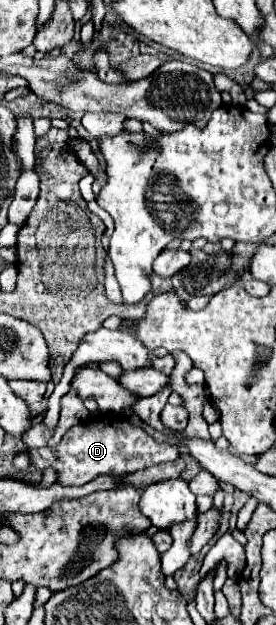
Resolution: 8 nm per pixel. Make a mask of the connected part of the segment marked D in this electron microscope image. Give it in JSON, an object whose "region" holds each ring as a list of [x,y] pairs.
{"region":[[[84,423],[82,427],[84,427],[82,433],[80,429],[70,429],[56,449],[42,447],[42,449],[30,451],[32,463],[40,471],[46,467],[56,467],[58,483],[62,485],[84,485],[98,475],[130,475],[150,465],[176,461],[178,457],[172,445],[154,441],[150,433],[146,433],[142,427],[136,427],[136,425],[132,425],[132,435],[114,427],[112,423],[108,425],[106,431],[102,431],[102,425],[96,425],[96,423]]]}

